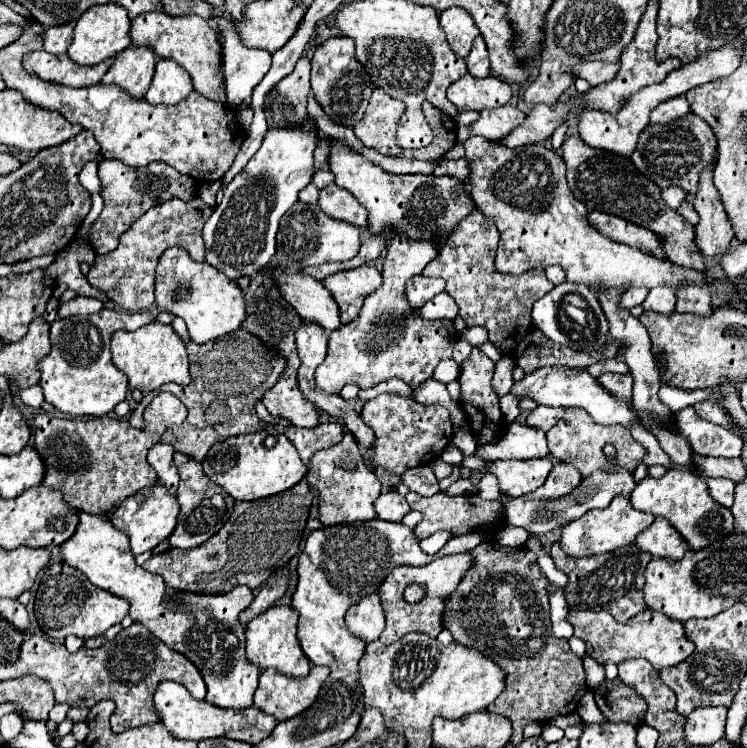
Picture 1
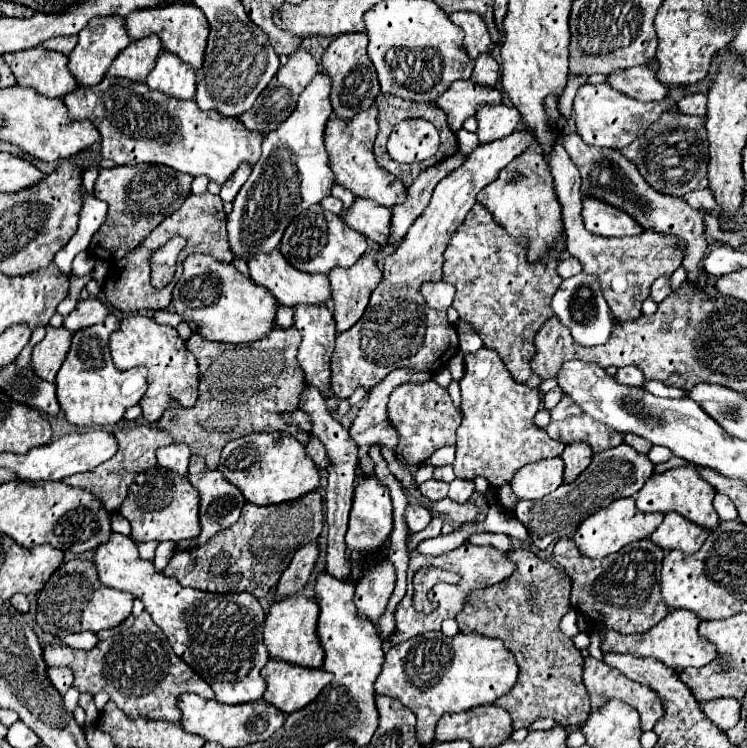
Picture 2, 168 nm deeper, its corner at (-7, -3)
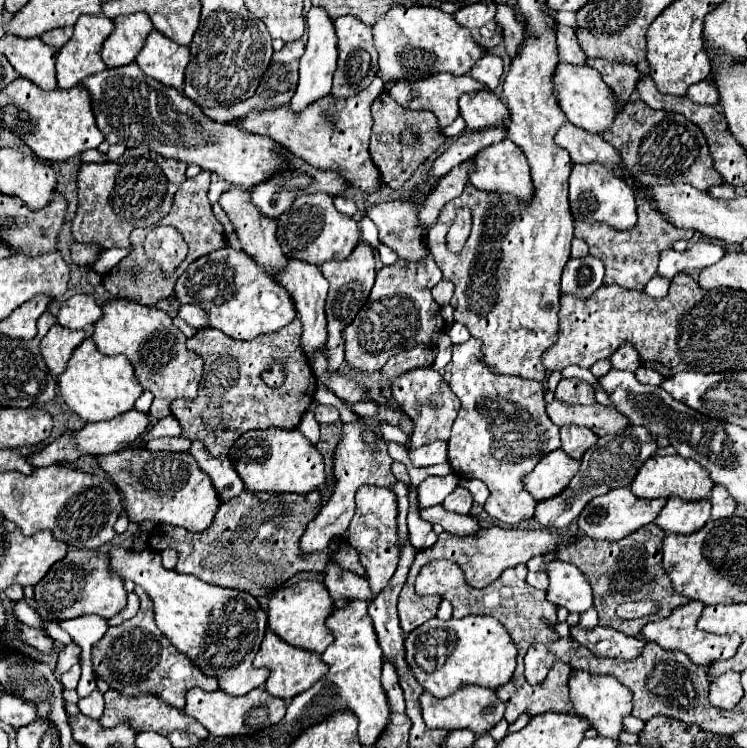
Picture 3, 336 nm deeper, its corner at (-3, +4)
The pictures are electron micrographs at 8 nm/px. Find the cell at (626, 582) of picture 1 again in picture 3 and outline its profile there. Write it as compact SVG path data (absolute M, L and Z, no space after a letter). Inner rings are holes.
M648 524L616 542L594 540L594 538L582 536L578 542L568 544L566 548L558 550L558 558L562 562L570 562L576 568L580 568L580 572L592 586L594 608L598 610L602 626L612 626L628 636L638 636L638 632L642 630L644 624L662 620L662 618L670 616L678 606L684 606L690 602L686 596L674 592L672 582L670 582L666 570L662 568L662 538L664 536L666 536L664 530L660 530L656 524ZM646 598L660 602L662 608L656 616L646 616L642 620L620 620L616 616L618 604L628 602L628 600L646 600Z

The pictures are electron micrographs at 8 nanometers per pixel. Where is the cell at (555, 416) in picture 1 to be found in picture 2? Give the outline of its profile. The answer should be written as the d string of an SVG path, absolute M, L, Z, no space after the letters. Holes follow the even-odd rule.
M562 397L560 403L558 403L554 409L550 409L552 421L562 421L562 419L572 417L572 415L582 415L580 407L576 407L576 403L572 403L572 399L564 399L564 397Z

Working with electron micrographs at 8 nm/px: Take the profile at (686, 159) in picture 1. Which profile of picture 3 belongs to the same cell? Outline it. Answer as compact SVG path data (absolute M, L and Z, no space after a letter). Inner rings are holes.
M636 100L616 116L614 124L602 134L602 138L620 154L624 172L644 186L684 180L694 188L708 190L710 186L720 186L724 182L712 166L704 134L682 114L652 110L642 100Z

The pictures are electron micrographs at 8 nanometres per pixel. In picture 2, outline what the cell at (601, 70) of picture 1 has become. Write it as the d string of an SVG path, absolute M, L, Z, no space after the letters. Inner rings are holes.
M644 65L632 69L616 69L610 75L606 75L606 83L616 91L638 101L662 99L668 93L668 87L660 83L656 75Z

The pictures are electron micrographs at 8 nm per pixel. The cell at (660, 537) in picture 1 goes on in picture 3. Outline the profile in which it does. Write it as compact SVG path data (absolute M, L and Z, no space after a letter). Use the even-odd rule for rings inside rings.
M668 498L666 506L656 518L656 524L668 534L692 534L700 530L710 518L710 500L680 500Z

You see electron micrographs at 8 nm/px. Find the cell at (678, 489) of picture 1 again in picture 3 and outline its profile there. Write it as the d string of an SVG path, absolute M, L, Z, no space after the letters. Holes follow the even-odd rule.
M650 456L648 464L644 464L640 468L640 472L636 474L630 490L638 496L638 498L670 498L670 496L680 496L684 500L702 500L702 498L710 498L710 488L712 488L712 480L708 476L708 472L704 472L704 468L692 460L692 458L682 458L682 456Z

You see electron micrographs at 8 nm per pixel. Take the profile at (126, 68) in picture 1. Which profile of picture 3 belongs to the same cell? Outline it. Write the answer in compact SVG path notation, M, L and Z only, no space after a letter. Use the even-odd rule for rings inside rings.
M136 12L128 16L114 18L114 30L104 40L102 60L108 68L132 64L144 46L148 32L152 30L152 22L148 14Z

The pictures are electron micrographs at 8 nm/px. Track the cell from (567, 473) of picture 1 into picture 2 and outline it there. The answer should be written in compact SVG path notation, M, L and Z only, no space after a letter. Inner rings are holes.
M566 445L564 453L560 455L566 463L566 469L564 469L564 483L572 483L586 467L588 463L592 461L592 451L588 445Z

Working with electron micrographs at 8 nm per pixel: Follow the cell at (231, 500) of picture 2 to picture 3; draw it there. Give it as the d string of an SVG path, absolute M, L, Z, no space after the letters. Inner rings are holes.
M198 440L192 442L190 452L192 452L192 456L196 456L200 468L204 468L204 472L210 474L212 484L220 492L222 502L232 500L234 496L238 496L244 490L244 484L242 484L242 480L240 480L240 476L228 456L218 456L218 458L212 456L208 452L208 448L204 444L200 444Z

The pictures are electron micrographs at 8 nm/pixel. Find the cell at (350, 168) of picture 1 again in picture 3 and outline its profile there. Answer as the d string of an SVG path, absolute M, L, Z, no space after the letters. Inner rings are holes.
M374 78L372 84L344 100L338 100L334 96L324 96L324 100L312 102L302 112L294 112L290 104L278 106L274 110L266 112L252 112L244 118L234 120L238 128L244 128L252 134L264 134L274 138L278 144L282 144L286 150L302 158L304 162L340 172L342 176L348 176L352 180L352 188L362 192L376 192L380 190L380 174L376 172L376 166L372 164L368 142L370 142L370 128L372 128L372 116L370 106L376 100L378 94L382 94L384 82L382 78Z

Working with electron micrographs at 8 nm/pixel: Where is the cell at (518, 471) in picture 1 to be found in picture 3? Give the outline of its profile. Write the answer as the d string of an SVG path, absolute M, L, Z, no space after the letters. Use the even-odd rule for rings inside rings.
M558 448L544 456L540 464L536 464L536 468L524 478L524 484L536 500L548 500L552 496L558 496L578 470L580 460L570 458L562 448Z

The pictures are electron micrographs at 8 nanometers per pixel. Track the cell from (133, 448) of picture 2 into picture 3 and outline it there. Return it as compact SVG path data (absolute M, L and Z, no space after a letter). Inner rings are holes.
M168 416L168 418L156 422L150 428L150 432L142 438L142 446L146 446L146 442L152 440L152 438L160 438L160 436L180 436L180 432L182 432L182 428L180 428L178 420L174 416Z

